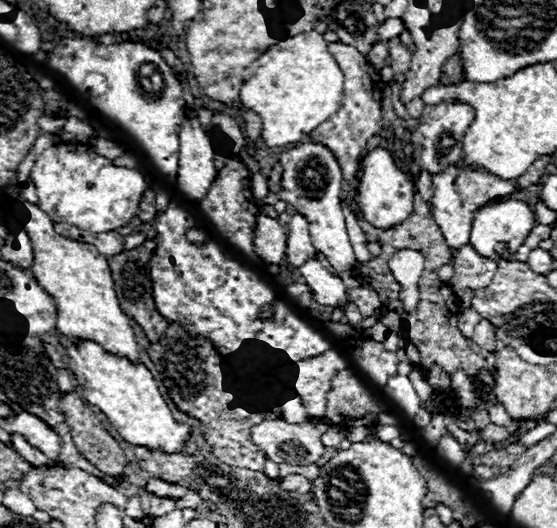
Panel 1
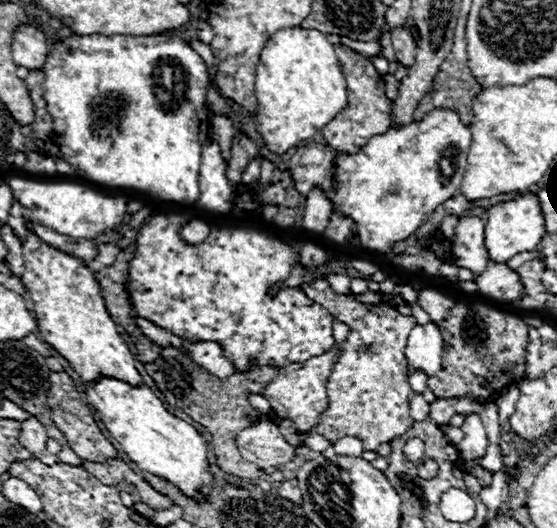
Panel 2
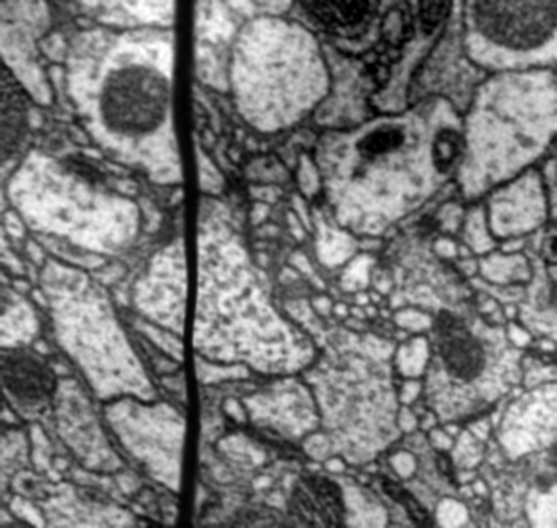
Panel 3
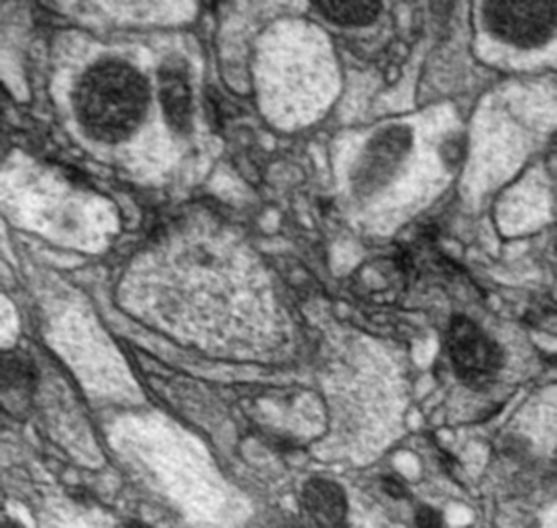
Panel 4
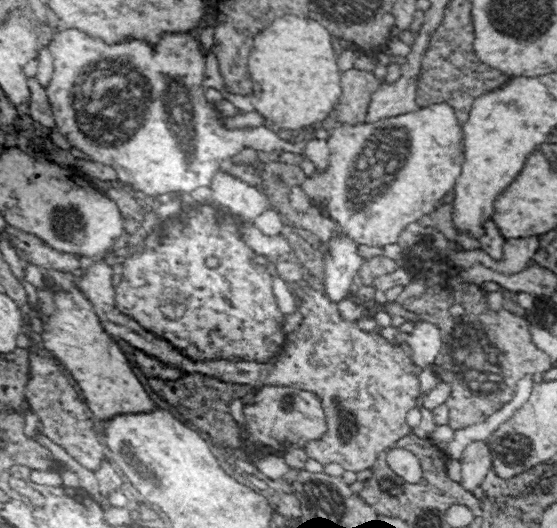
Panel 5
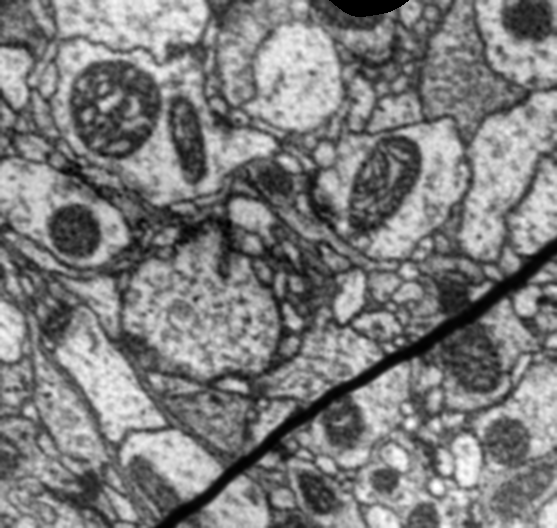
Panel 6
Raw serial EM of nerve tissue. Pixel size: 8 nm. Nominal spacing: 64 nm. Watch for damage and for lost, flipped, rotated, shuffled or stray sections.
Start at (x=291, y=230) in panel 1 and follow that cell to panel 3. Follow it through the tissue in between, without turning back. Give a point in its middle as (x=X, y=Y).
(x=307, y=176)

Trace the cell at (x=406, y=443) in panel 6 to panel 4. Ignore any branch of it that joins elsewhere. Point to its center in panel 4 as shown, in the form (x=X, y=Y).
(x=420, y=506)

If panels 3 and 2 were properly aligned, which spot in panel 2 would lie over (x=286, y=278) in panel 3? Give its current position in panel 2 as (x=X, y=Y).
(x=305, y=255)

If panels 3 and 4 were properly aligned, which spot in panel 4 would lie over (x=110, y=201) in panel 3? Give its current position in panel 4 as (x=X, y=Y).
(x=90, y=199)

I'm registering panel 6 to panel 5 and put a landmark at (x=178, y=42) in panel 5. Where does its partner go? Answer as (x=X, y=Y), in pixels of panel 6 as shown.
(x=181, y=47)

